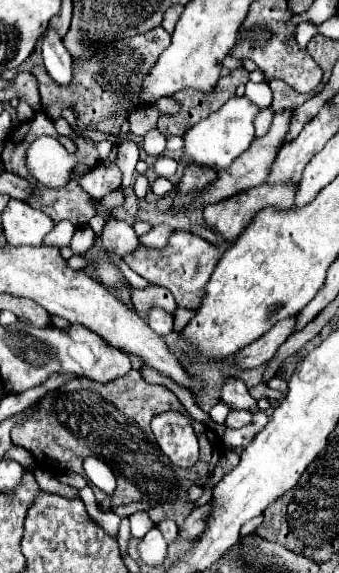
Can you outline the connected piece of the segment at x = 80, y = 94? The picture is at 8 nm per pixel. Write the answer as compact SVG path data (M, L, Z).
M163 27L147 31L147 35L135 35L131 39L115 41L105 53L95 55L95 59L73 59L73 81L67 87L57 85L39 63L33 67L33 75L39 81L41 105L43 111L55 121L61 117L63 109L73 109L75 117L83 123L83 129L93 129L97 123L123 113L123 103L131 103L133 97L139 97L139 83L149 75L151 67L157 61L157 51L169 47L171 35Z

